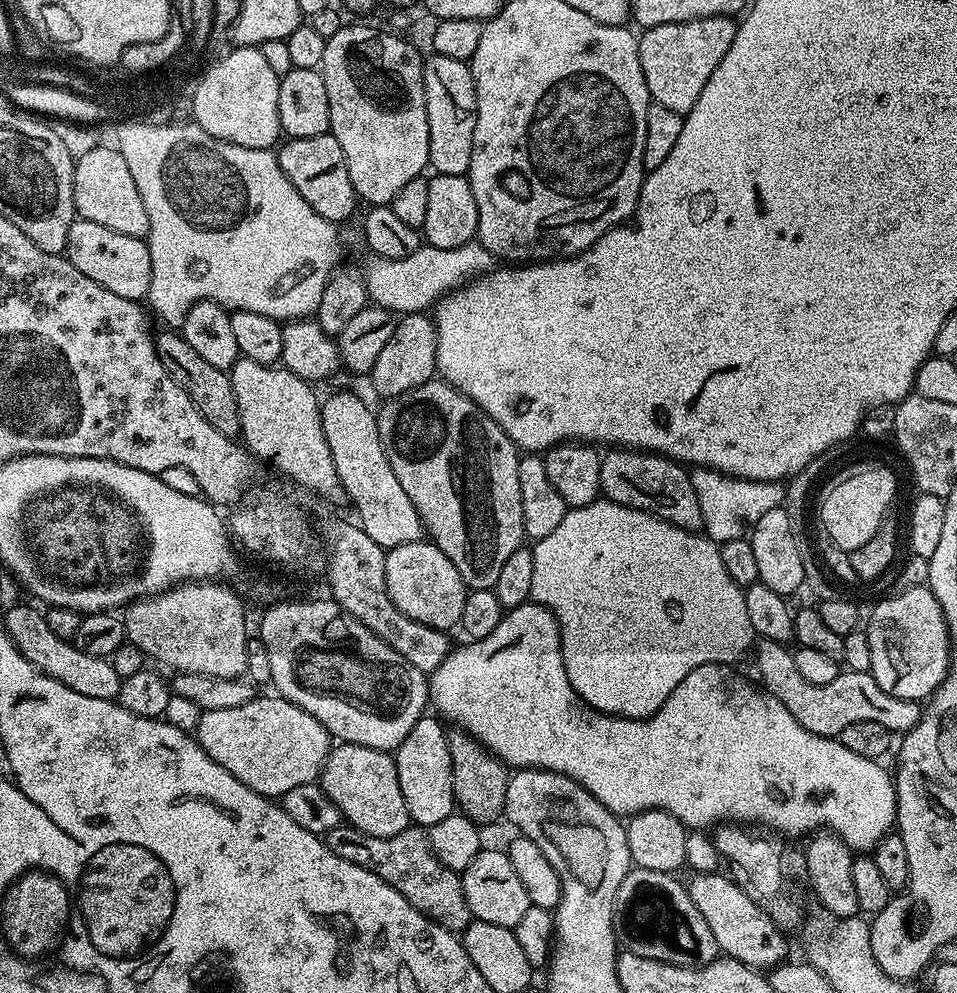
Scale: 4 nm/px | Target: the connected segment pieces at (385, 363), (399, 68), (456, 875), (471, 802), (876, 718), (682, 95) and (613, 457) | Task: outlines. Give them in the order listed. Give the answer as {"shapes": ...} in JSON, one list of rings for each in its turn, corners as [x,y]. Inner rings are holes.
{"shapes":[[[[421,312],[405,313],[395,324],[390,340],[386,342],[377,361],[372,366],[370,379],[381,392],[381,397],[391,398],[406,390],[414,390],[433,379],[436,369],[437,336],[435,321]]],[[[352,24],[343,26],[325,42],[325,56],[322,65],[324,81],[326,82],[326,98],[330,102],[330,135],[338,138],[338,146],[342,146],[342,154],[346,154],[346,170],[350,170],[350,182],[354,186],[357,197],[365,200],[368,206],[391,205],[394,194],[406,182],[410,182],[415,176],[421,175],[429,167],[428,155],[430,154],[430,126],[426,118],[426,94],[424,93],[424,61],[425,57],[408,40],[403,40],[400,34],[391,31],[379,32],[376,28],[367,28],[364,24]]],[[[341,826],[326,833],[326,843],[330,850],[334,850],[334,854],[338,854],[338,858],[346,858],[346,862],[354,862],[378,874],[382,882],[394,886],[394,890],[401,892],[410,902],[410,906],[414,906],[422,915],[429,916],[435,924],[441,924],[447,932],[460,934],[473,921],[470,906],[466,904],[466,894],[462,890],[461,873],[444,865],[436,857],[429,840],[429,833],[425,829],[419,826],[409,826],[406,831],[394,834],[390,838],[378,838],[351,826]]],[[[452,730],[448,732],[450,762],[452,763],[452,793],[456,807],[477,826],[492,824],[504,816],[504,803],[508,789],[509,765],[478,743],[469,732]]],[[[757,639],[754,644],[756,652],[756,668],[760,671],[759,683],[810,734],[839,737],[846,726],[853,722],[882,722],[886,730],[893,734],[903,734],[920,721],[921,705],[915,700],[894,698],[874,682],[871,672],[850,672],[841,670],[834,682],[826,682],[826,686],[814,686],[814,682],[806,682],[802,674],[798,674],[794,666],[792,652],[785,645],[773,640]]],[[[715,16],[643,29],[638,36],[640,65],[649,97],[655,103],[666,106],[666,110],[687,114],[694,102],[698,102],[702,86],[710,82],[710,74],[714,74],[718,62],[722,62],[722,54],[730,50],[736,26],[737,21],[733,17]]],[[[619,446],[607,452],[600,461],[600,489],[605,499],[627,508],[649,512],[680,529],[699,531],[703,527],[691,473],[679,461],[641,449]]]]}

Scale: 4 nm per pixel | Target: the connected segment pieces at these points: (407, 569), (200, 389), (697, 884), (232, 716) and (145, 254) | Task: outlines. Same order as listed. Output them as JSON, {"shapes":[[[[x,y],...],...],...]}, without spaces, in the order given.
{"shapes":[[[[427,539],[406,542],[402,546],[387,549],[384,553],[384,561],[386,562],[386,590],[390,594],[390,602],[394,602],[394,606],[398,606],[402,614],[414,618],[416,622],[441,630],[452,630],[459,625],[462,618],[462,605],[466,602],[470,590],[464,585],[462,574],[458,574],[454,562],[450,562],[450,558],[446,558],[446,554],[442,554],[442,550],[438,550],[436,544]]],[[[164,330],[168,332],[157,331],[154,339],[156,341],[156,353],[158,354],[162,366],[182,386],[182,390],[194,402],[194,406],[218,430],[218,434],[226,434],[230,438],[240,436],[240,419],[238,418],[238,398],[234,398],[234,386],[232,377],[228,372],[218,370],[218,366],[210,366],[201,358],[195,350],[190,350],[190,346],[185,342],[183,335],[176,330]]],[[[720,870],[692,872],[689,880],[686,880],[690,898],[694,906],[698,906],[698,914],[706,918],[706,926],[710,926],[710,934],[714,934],[717,949],[723,955],[731,956],[757,970],[767,969],[789,959],[785,929],[780,928],[766,909],[750,898],[750,894],[742,891],[731,875],[723,876],[722,873]]],[[[279,694],[259,695],[230,710],[201,711],[195,738],[238,782],[269,798],[282,798],[294,786],[306,786],[319,777],[334,741],[322,722]]],[[[77,218],[70,226],[66,255],[71,264],[78,266],[86,278],[94,278],[98,286],[106,286],[106,290],[114,290],[114,294],[127,300],[140,302],[147,297],[152,267],[150,250],[144,240],[130,234],[118,234],[118,230],[98,226],[98,222]]]]}

